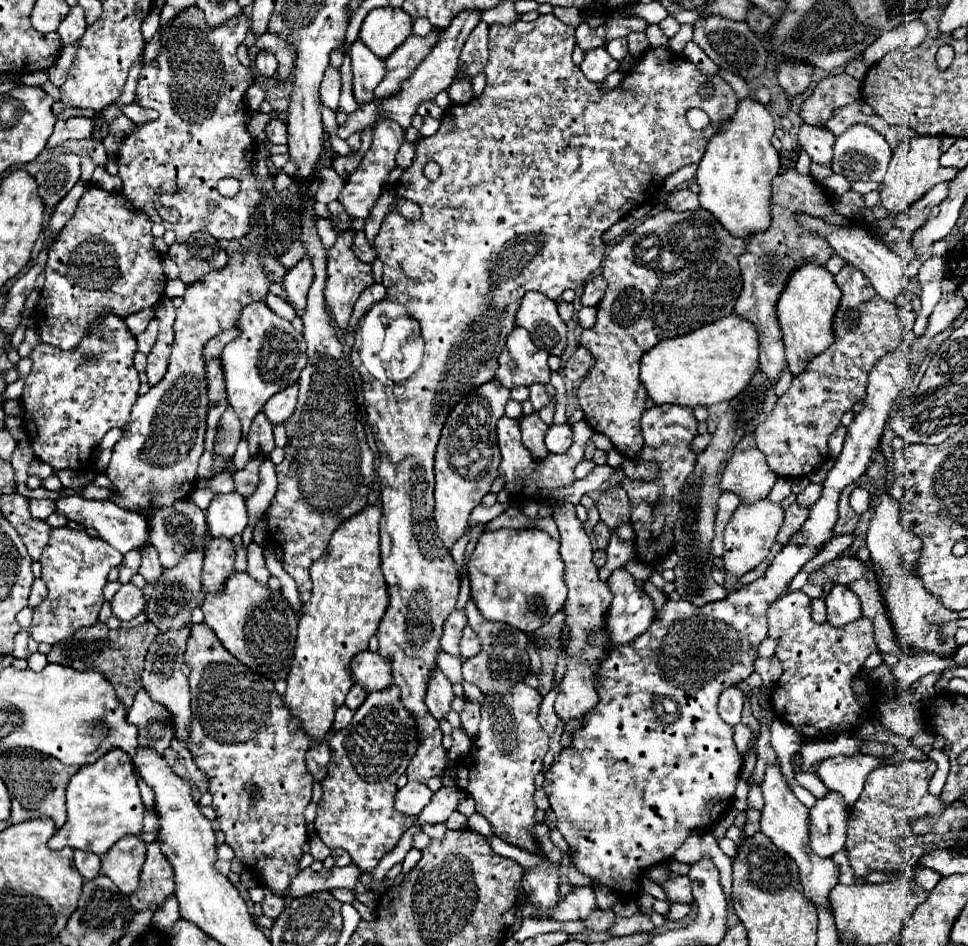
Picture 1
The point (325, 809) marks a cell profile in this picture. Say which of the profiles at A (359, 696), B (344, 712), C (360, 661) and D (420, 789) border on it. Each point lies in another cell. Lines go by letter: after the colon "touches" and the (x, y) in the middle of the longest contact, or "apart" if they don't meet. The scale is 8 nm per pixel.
A: touches (363, 702)
B: touches (347, 726)
C: touches (379, 690)
D: touches (399, 810)

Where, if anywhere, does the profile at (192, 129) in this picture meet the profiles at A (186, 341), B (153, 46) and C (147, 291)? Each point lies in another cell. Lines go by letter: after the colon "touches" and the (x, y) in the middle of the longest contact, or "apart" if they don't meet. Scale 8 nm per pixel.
A: touches (249, 219)
B: touches (158, 51)
C: touches (143, 211)

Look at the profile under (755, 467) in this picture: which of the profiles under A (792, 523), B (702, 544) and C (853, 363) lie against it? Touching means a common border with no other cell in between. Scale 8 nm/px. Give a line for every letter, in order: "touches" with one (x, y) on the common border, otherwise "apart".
A: apart
B: touches (729, 460)
C: touches (764, 456)

